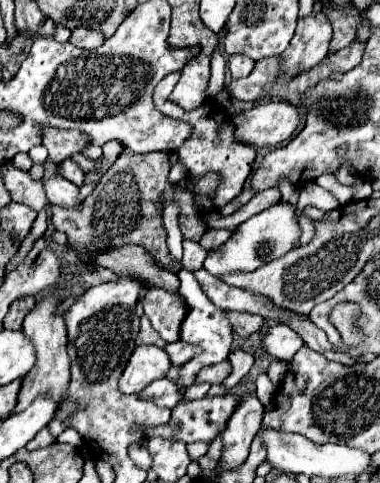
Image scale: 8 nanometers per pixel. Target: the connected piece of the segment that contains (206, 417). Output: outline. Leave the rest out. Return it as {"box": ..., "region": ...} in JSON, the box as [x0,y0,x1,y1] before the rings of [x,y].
{"box":[146,395,239,444],"region":[[[235,395],[225,396],[205,396],[202,399],[192,400],[192,402],[180,402],[172,410],[172,422],[180,422],[180,428],[176,430],[174,424],[158,426],[158,428],[148,428],[146,436],[162,436],[170,440],[182,440],[186,444],[204,440],[212,442],[224,428],[232,412],[236,410],[239,398]]]}

